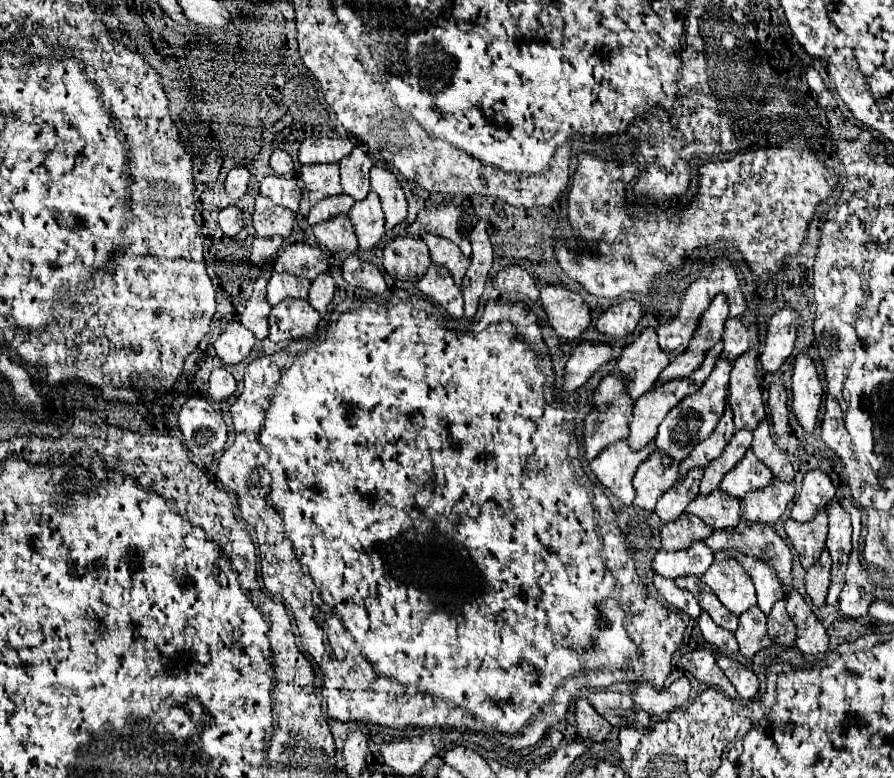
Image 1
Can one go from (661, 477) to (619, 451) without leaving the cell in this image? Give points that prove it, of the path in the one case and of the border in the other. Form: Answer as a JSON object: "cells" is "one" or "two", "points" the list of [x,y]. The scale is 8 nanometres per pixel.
{"cells":"two","points":[[633,505],[637,494],[633,485],[634,474],[638,466],[657,449]]}

